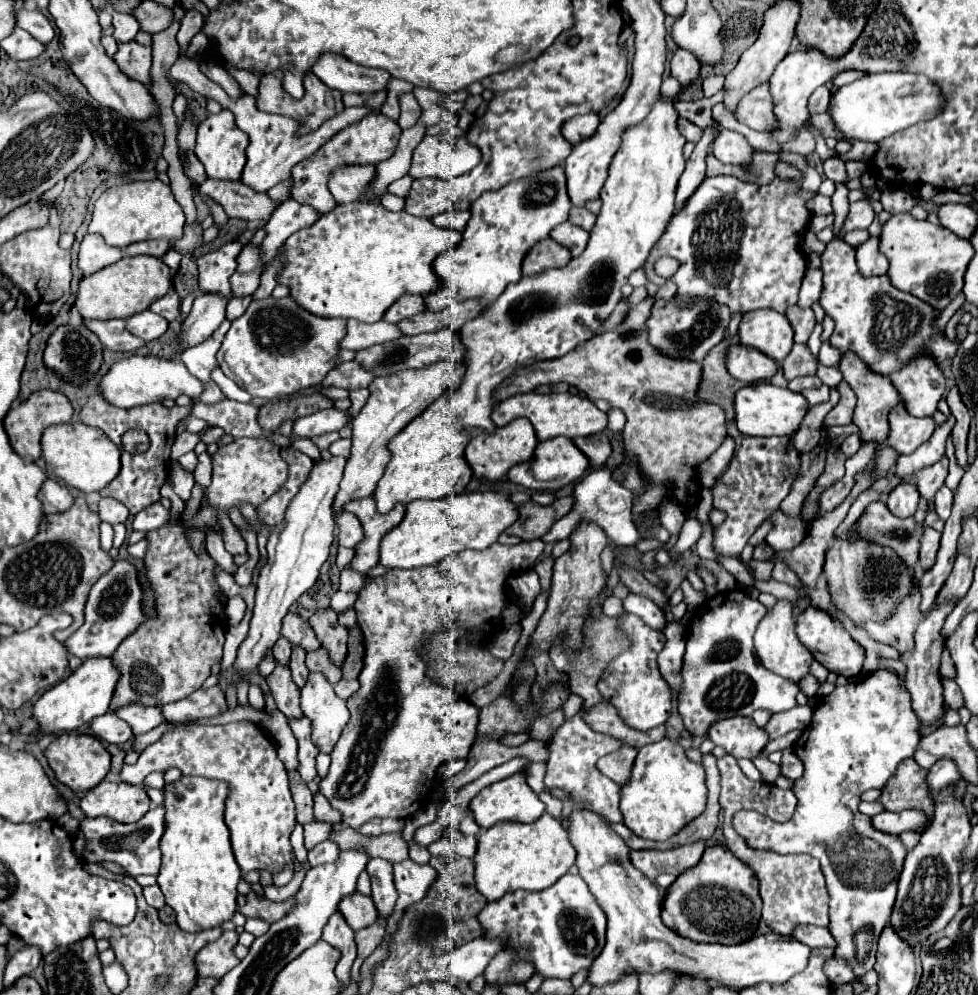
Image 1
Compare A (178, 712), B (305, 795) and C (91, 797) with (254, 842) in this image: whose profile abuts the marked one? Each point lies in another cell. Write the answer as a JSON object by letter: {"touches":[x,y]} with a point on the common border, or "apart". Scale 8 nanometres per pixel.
{"A":{"touches":[183,721]},"B":{"touches":[291,795]},"C":{"touches":[130,783]}}

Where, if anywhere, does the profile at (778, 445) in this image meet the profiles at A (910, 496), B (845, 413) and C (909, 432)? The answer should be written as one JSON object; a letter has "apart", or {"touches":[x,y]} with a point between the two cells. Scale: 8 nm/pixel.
{"A":"apart","B":"apart","C":"apart"}

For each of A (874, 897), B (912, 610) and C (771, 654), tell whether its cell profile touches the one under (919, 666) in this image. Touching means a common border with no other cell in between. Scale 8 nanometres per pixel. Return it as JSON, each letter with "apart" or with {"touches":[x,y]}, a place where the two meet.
{"A":{"touches":[911,706]},"B":{"touches":[914,635]},"C":"apart"}

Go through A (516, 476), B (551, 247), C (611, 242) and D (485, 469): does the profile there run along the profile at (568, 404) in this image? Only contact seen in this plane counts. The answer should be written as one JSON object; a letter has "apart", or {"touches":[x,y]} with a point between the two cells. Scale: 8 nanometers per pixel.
{"A":{"touches":[555,436]},"B":"apart","C":{"touches":[491,418]},"D":{"touches":[527,419]}}

